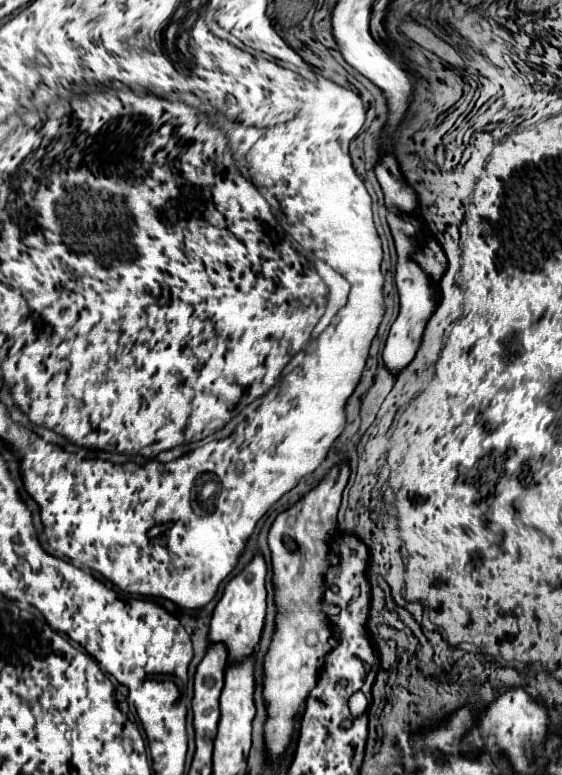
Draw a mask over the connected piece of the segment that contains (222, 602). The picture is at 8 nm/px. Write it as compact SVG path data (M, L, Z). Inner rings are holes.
M255 553L251 563L225 585L223 597L215 605L209 639L213 643L223 641L227 645L229 661L235 661L235 659L241 659L241 657L249 655L257 647L257 643L261 639L265 607L267 607L265 577L267 577L267 561L265 561L265 557L261 553Z

